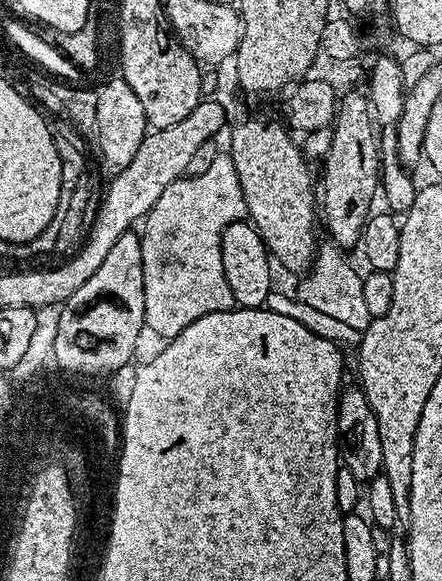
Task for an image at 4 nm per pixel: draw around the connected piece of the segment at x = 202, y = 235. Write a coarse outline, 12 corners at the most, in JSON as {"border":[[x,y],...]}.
{"border":[[231,153],[143,219],[144,324],[170,340],[236,306],[222,232],[245,217]]}

